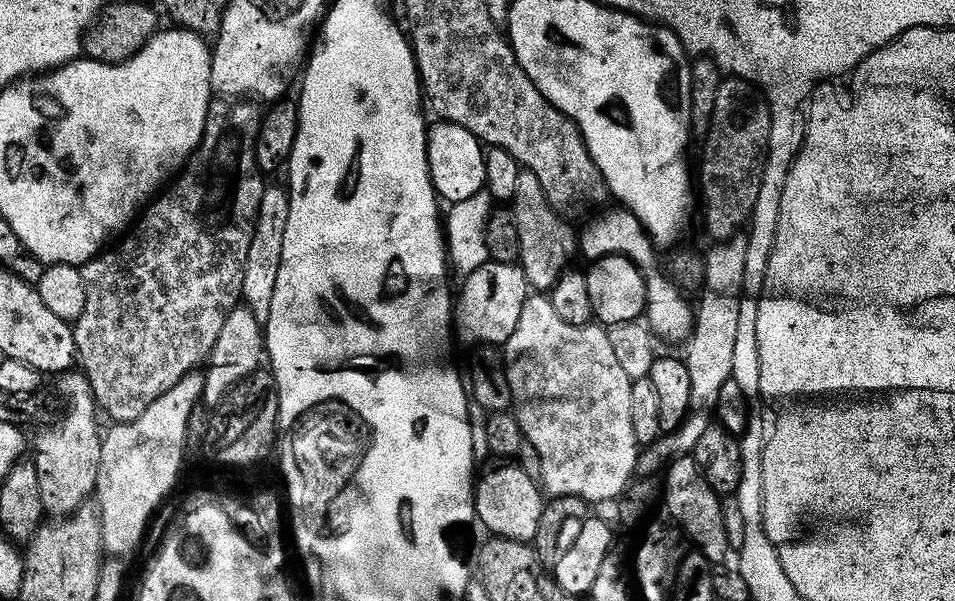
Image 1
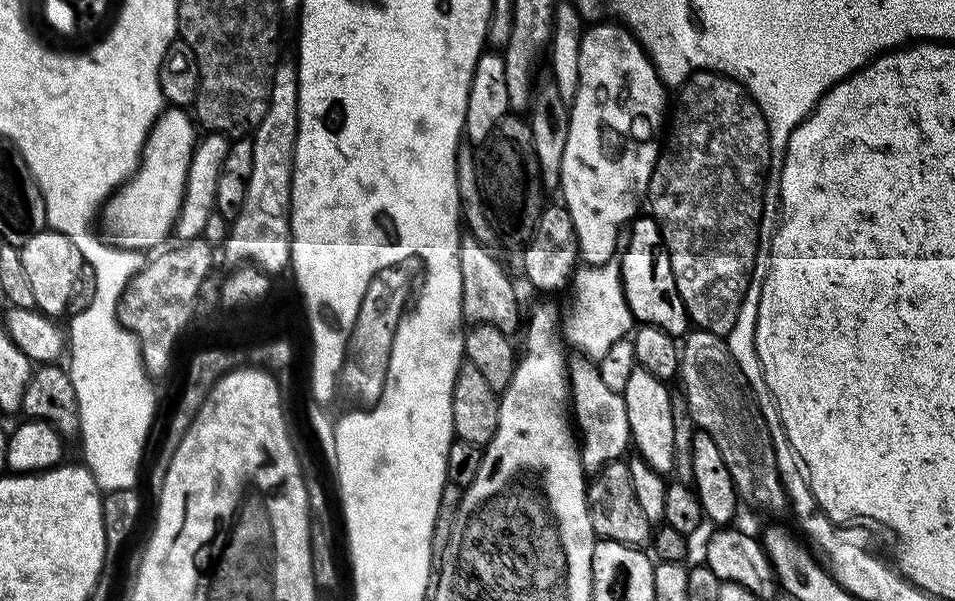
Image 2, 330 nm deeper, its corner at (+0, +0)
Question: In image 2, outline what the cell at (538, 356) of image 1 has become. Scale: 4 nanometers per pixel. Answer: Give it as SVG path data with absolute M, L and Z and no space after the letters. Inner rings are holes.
M583 354L571 357L568 366L570 404L574 409L574 424L578 429L580 461L585 473L595 474L611 460L621 459L630 448L632 435L626 418L626 402L623 395L612 392L602 378L599 367Z

